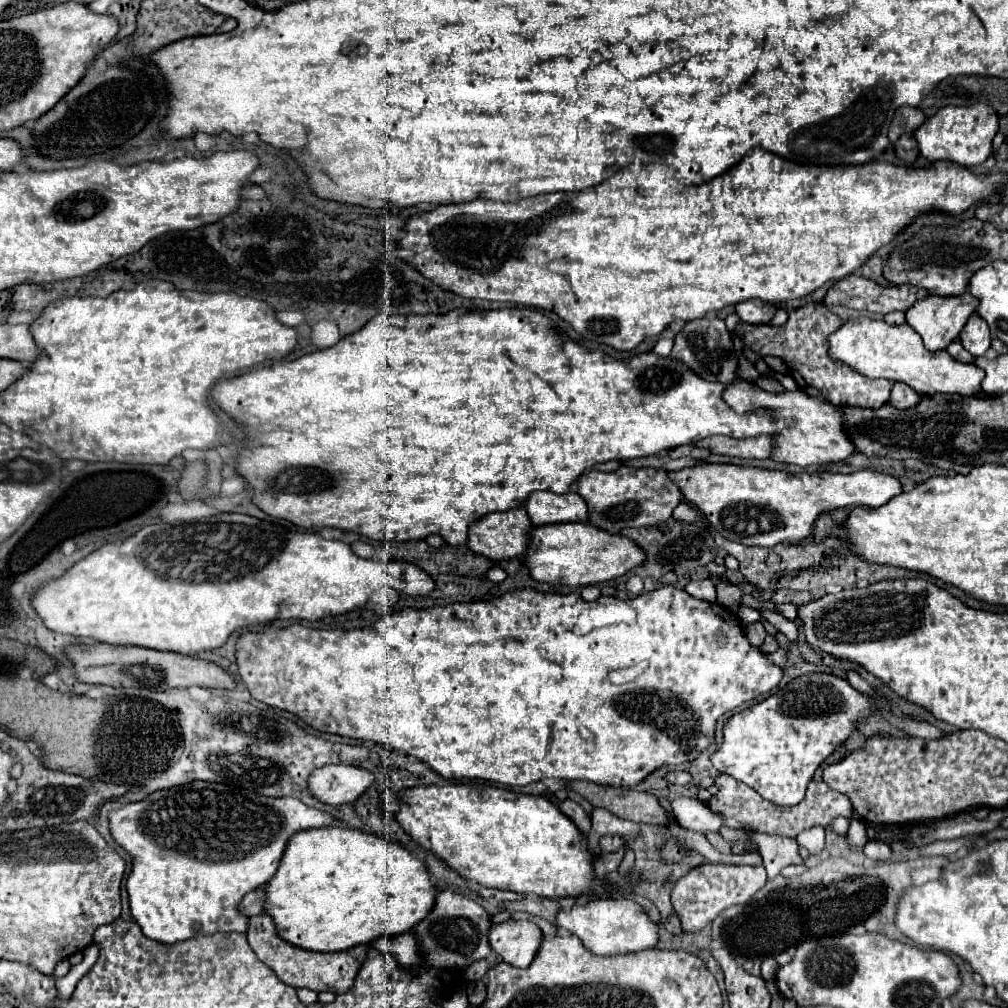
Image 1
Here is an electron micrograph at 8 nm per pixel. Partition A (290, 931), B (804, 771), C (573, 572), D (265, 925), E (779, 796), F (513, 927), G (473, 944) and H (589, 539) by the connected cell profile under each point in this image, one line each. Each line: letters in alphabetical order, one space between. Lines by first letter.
A
B E
C H
D
F
G

